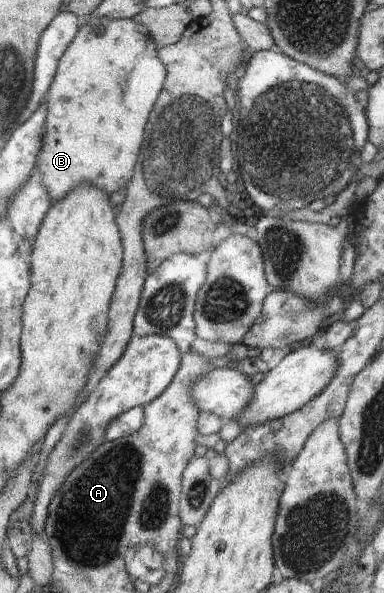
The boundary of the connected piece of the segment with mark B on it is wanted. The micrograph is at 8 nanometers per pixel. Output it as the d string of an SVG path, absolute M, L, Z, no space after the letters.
M95 17L88 20L83 26L79 27L77 34L74 36L73 42L67 47L63 56L59 59L53 82L46 96L46 104L49 106L45 122L43 123L44 133L42 136L42 145L36 156L37 175L47 190L51 205L53 202L61 201L67 196L70 190L73 190L80 183L88 183L95 188L101 189L108 195L117 192L117 190L125 189L127 183L131 180L139 149L143 144L143 133L145 132L145 124L147 118L156 105L159 95L163 92L166 81L166 68L163 62L159 60L158 48L154 40L150 37L149 31L143 25L137 24L133 19L117 19L109 20L108 18Z

